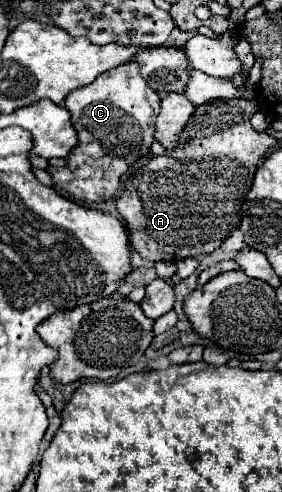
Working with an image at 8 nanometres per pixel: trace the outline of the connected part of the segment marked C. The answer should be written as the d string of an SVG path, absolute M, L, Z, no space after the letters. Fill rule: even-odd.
M131 61L67 95L65 109L71 113L71 125L79 135L79 143L65 157L65 167L47 167L57 189L85 203L103 203L117 197L121 177L129 171L129 165L149 155L155 141L157 113L149 103L151 91L154 90L139 73L139 63Z

